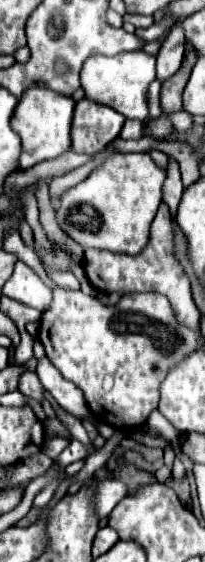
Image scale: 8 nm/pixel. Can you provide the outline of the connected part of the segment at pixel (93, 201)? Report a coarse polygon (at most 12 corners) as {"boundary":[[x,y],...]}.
{"boundary":[[113,154],[61,196],[83,248],[139,254],[165,170]]}

